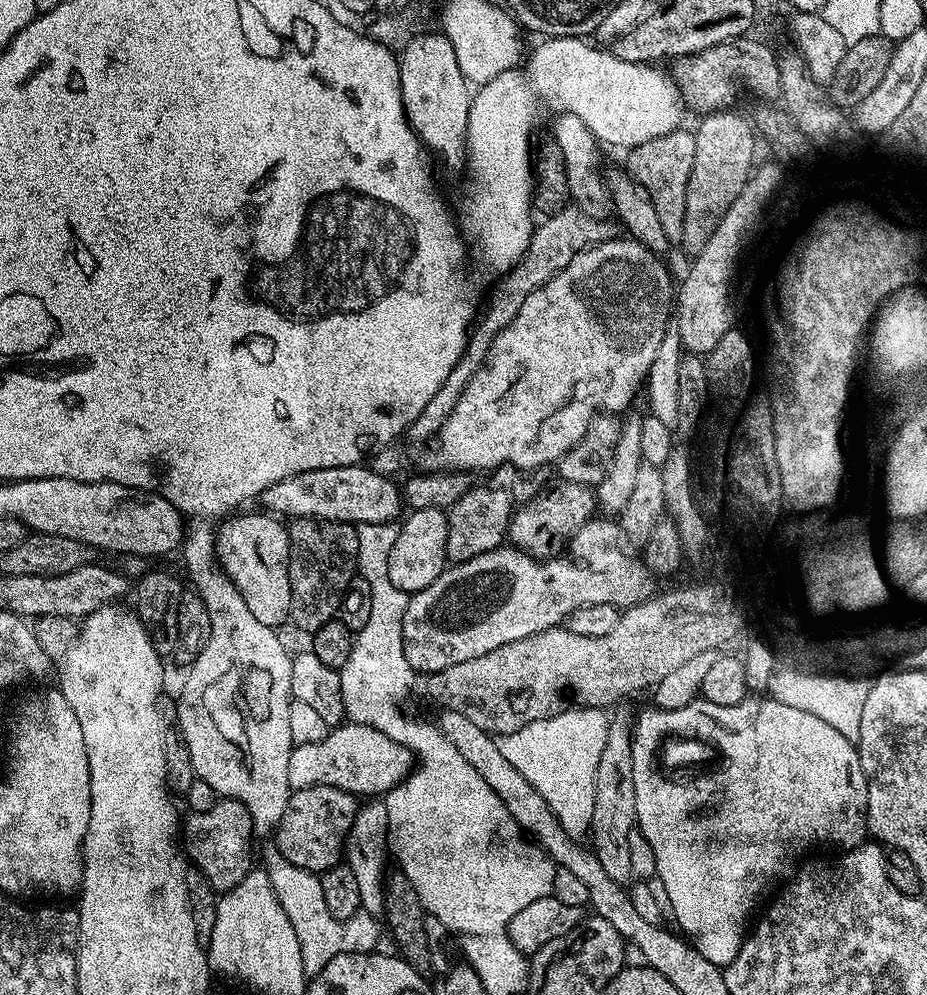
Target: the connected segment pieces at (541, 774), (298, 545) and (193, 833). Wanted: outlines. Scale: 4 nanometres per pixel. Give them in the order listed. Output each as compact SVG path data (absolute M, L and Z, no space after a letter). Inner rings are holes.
M573 708L558 718L530 722L498 740L502 758L546 800L568 836L587 837L592 826L594 782L598 758L602 758L602 746L606 746L608 715L602 708Z
M309 516L293 519L287 529L290 578L288 619L291 627L311 634L326 626L326 622L339 613L342 598L353 583L357 571L356 529L352 524L343 524L340 520L315 520Z
M217 799L214 806L205 812L189 815L189 820L182 824L182 848L187 859L194 863L195 871L199 872L211 884L217 894L229 892L248 871L253 869L252 840L254 829L250 814L237 800Z

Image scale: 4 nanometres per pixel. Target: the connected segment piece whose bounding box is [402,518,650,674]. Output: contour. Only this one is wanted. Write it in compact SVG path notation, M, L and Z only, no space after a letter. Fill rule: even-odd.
M599 518L587 520L572 535L572 539L566 545L566 550L561 551L557 555L547 558L537 558L527 556L525 552L520 551L518 548L501 546L490 550L486 554L478 554L461 564L453 564L445 567L444 571L438 574L438 578L434 578L434 582L430 582L430 586L426 586L426 590L411 593L408 598L408 605L406 606L406 614L402 618L402 638L404 639L406 662L412 667L413 673L420 674L420 672L424 672L423 674L431 674L438 670L446 670L446 666L454 666L458 662L470 662L470 658L482 658L482 654L490 654L490 650L498 650L498 646L506 646L506 642L518 642L518 638L530 638L539 632L561 627L567 621L568 616L574 614L574 610L578 610L582 606L613 604L616 608L623 610L632 607L634 604L639 604L650 592L648 591L648 580L650 581L649 573L639 559L631 560L626 553L620 552L622 533L619 527L611 519L600 519L604 520L599 520Z

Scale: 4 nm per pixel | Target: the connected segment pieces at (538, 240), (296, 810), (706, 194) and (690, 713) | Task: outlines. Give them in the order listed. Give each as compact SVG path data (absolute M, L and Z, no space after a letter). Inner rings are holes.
M569 206L558 210L558 214L543 217L533 227L532 237L523 258L520 259L519 264L515 264L509 272L503 273L497 279L500 281L497 282L496 289L493 290L492 297L488 300L488 305L485 308L483 305L478 319L473 323L468 344L465 345L464 352L460 355L460 360L450 370L450 378L446 378L446 382L442 382L438 394L434 394L434 398L430 398L430 402L426 402L426 410L422 410L422 414L408 429L406 433L407 439L410 438L414 443L420 444L423 440L431 441L435 437L440 427L446 422L450 410L454 410L462 390L472 379L476 369L483 365L488 348L492 344L492 339L512 321L518 306L521 305L526 294L536 290L538 286L552 278L558 270L564 268L566 262L570 262L570 258L576 252L580 252L590 244L598 244L601 240L613 239L614 232L612 232L611 226L602 224L592 216L595 215L586 214L585 209L579 206Z
M310 786L306 790L295 790L289 795L288 805L280 821L274 829L275 848L294 866L302 866L302 870L310 870L323 874L327 868L335 868L341 863L344 854L344 839L348 837L350 826L356 817L358 800L355 795L346 790L338 790L334 786Z
M736 110L710 112L694 128L694 164L686 182L684 213L678 229L680 244L689 254L695 254L706 246L710 234L718 226L734 198L742 190L754 171L752 159L756 156L758 136L747 115L739 116Z
M698 698L692 704L682 706L678 710L649 706L637 718L636 728L634 724L631 734L632 762L634 764L634 806L636 807L638 831L646 838L646 842L650 842L650 850L654 850L654 859L657 862L655 879L660 880L662 886L666 886L667 907L672 908L672 916L676 919L677 926L681 928L677 929L687 937L692 947L698 950L698 954L702 954L702 958L707 958L710 962L721 966L727 966L734 962L738 950L744 944L742 933L745 931L744 923L747 922L748 915L755 910L756 903L776 883L779 885L793 871L792 863L803 852L808 852L811 848L840 848L836 850L841 853L850 852L853 848L858 848L865 843L866 837L869 835L868 787L866 786L866 774L862 770L862 762L856 752L856 746L846 741L836 729L832 729L824 721L820 721L818 717L809 713L796 710L791 706L784 706L771 698L764 698L764 700L749 698L742 701L738 706L714 706L714 702L706 702L703 698ZM668 736L698 738L701 745L716 740L716 744L720 744L720 748L724 748L724 752L728 752L728 772L724 772L724 784L720 784L720 796L712 796L712 800L720 800L720 820L716 820L716 816L712 816L712 824L708 824L708 808L696 808L696 812L684 812L684 808L676 808L676 812L680 812L680 816L676 816L676 812L672 812L672 796L668 796L668 800L664 800L664 784L660 784L660 780L656 780L656 776L652 776L652 759L661 751L664 739ZM740 780L752 780L752 804L740 804L740 808L736 808L736 796L732 796L732 792L736 792L736 784L740 784Z

